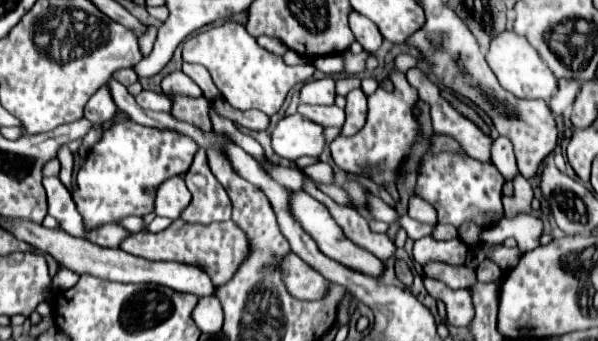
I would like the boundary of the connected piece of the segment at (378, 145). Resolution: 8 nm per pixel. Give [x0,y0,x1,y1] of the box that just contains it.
[329,70,419,186]

